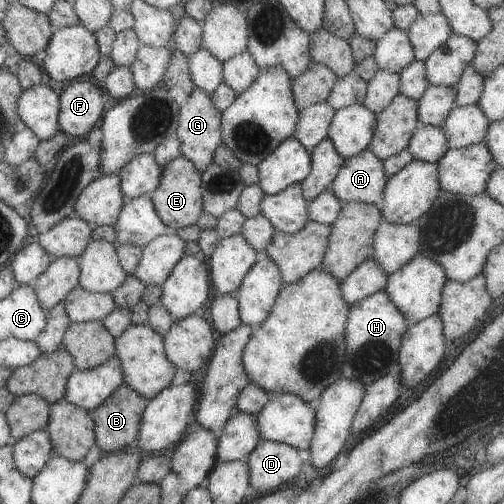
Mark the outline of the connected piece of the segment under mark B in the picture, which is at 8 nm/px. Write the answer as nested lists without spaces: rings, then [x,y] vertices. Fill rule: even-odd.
[[[124,384],[118,386],[97,408],[88,412],[93,420],[95,446],[98,446],[103,453],[119,453],[122,448],[131,445],[137,436],[140,416],[147,403],[148,399],[139,396],[131,388]]]

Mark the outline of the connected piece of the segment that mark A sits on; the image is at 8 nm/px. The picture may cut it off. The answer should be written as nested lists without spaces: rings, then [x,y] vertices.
[[[365,148],[344,159],[328,189],[342,203],[363,202],[377,205],[387,179],[381,160]]]

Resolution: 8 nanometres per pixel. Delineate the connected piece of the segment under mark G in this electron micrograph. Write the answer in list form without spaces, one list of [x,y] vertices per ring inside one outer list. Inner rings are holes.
[[[193,88],[188,95],[187,102],[178,108],[175,137],[178,140],[180,155],[201,172],[210,165],[215,149],[222,143],[221,134],[218,132],[221,112],[213,108],[210,95],[203,90]]]

